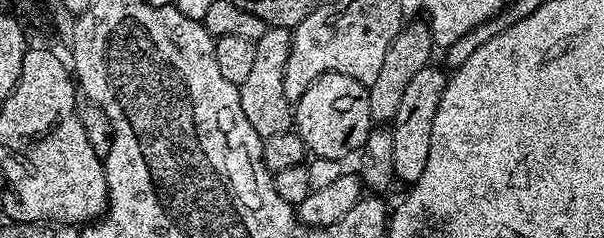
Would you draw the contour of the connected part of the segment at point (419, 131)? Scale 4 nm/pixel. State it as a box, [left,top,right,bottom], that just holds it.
[391,66,447,186]

